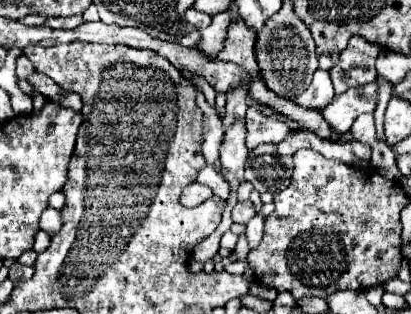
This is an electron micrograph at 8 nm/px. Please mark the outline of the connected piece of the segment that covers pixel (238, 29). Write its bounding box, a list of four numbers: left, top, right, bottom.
[218,19,258,79]

